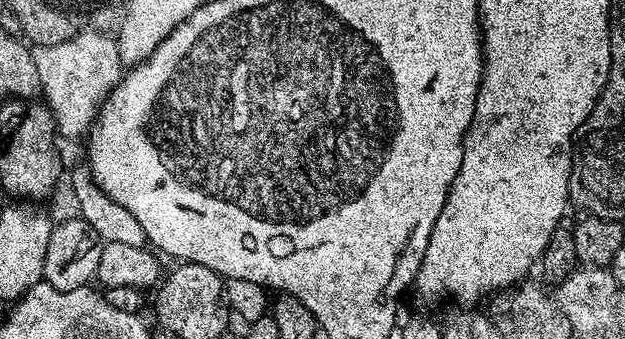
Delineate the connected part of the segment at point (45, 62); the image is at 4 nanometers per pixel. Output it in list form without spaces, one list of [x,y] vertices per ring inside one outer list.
[[[85,29],[61,43],[33,46],[31,53],[34,65],[38,65],[42,99],[56,119],[57,132],[68,139],[87,136],[108,94],[122,78],[116,39],[96,29]]]

